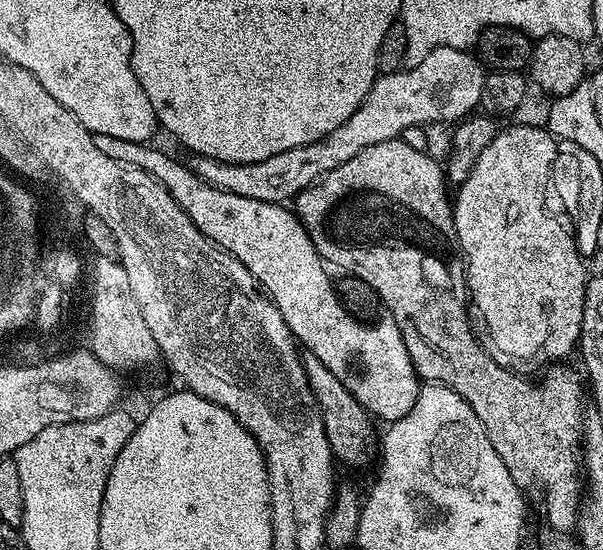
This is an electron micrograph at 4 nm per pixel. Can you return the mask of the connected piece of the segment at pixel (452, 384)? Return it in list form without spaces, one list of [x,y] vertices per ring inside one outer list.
[[[402,138],[382,141],[378,145],[370,145],[370,149],[362,149],[362,153],[358,153],[358,157],[350,157],[350,161],[346,161],[346,165],[338,165],[338,169],[326,173],[319,181],[299,191],[294,200],[296,216],[302,221],[306,233],[314,245],[314,249],[320,254],[320,258],[324,260],[329,268],[335,269],[337,267],[338,270],[345,271],[345,276],[360,279],[369,287],[373,296],[376,297],[377,295],[388,306],[387,314],[398,325],[398,329],[404,338],[404,344],[408,346],[410,351],[410,361],[421,380],[424,383],[440,383],[443,387],[454,389],[454,393],[458,393],[458,397],[465,399],[470,405],[470,409],[474,409],[474,417],[478,417],[478,421],[482,421],[482,425],[486,429],[486,437],[490,437],[490,445],[494,445],[494,450],[497,451],[498,457],[502,457],[502,465],[506,465],[506,469],[510,469],[510,477],[514,477],[514,481],[520,486],[525,496],[532,498],[533,495],[534,498],[540,499],[540,507],[544,510],[544,519],[548,522],[547,526],[554,531],[575,532],[576,517],[580,513],[580,500],[586,491],[586,480],[582,474],[581,431],[586,414],[586,406],[584,407],[584,395],[586,399],[585,380],[579,370],[576,372],[572,367],[564,367],[568,365],[552,365],[541,374],[545,375],[537,383],[531,383],[530,380],[523,379],[518,372],[511,371],[511,369],[516,369],[505,365],[503,362],[500,362],[501,364],[495,363],[484,352],[483,345],[476,340],[476,335],[472,332],[471,325],[468,324],[468,307],[470,311],[470,303],[466,298],[468,295],[466,264],[460,254],[460,243],[456,240],[454,217],[452,216],[453,200],[450,198],[450,191],[448,195],[450,183],[446,178],[446,171],[441,160],[439,163],[438,160],[431,159],[429,155],[427,150],[419,151],[414,149]]]

